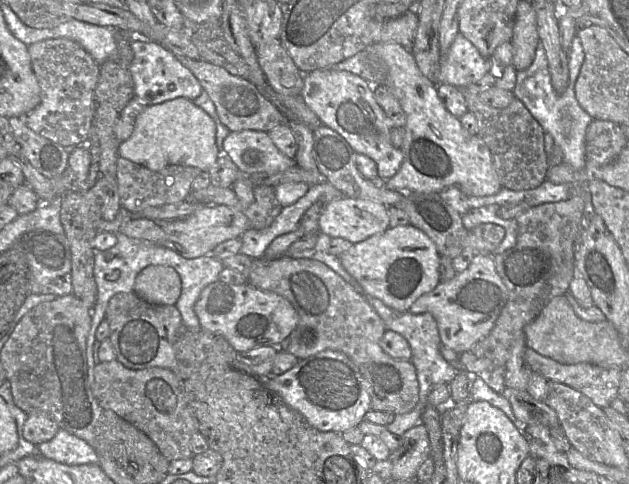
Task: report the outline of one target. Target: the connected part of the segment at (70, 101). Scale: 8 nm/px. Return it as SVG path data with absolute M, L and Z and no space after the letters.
M68 38L47 39L28 46L32 68L41 90L41 102L23 117L37 134L67 149L86 145L95 113L94 91L100 65L78 43Z

